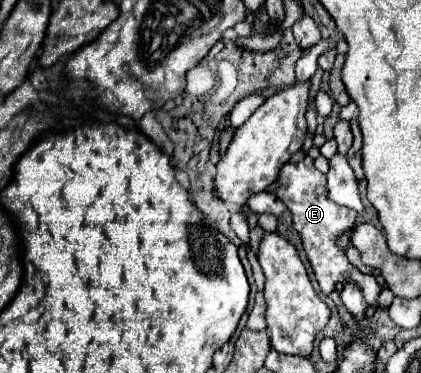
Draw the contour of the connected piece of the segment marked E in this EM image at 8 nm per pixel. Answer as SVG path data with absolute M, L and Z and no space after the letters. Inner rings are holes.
M306 156L302 162L298 164L286 164L280 170L280 178L278 178L278 188L274 192L274 196L278 200L282 200L286 204L286 208L292 214L292 226L294 230L300 234L304 252L310 260L310 266L316 274L318 286L325 295L330 295L336 288L336 284L344 284L344 282L352 282L360 288L362 296L366 298L368 304L374 304L376 296L380 294L380 286L376 282L376 278L372 274L362 274L356 266L352 266L344 254L344 250L338 248L336 240L342 232L352 230L356 226L356 212L334 204L328 198L328 190L326 190L326 176L314 168L314 162L310 156Z

